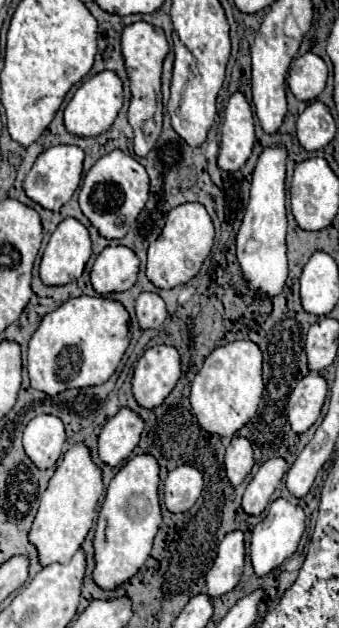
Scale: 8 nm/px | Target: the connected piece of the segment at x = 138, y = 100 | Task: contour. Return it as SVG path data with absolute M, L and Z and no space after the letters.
M135 22L123 30L121 36L123 46L123 58L131 80L131 104L129 104L129 124L135 132L133 144L137 156L147 156L149 150L155 146L161 124L163 124L163 106L161 106L161 66L169 52L169 44L165 38L165 32L159 28L153 28L147 22Z

